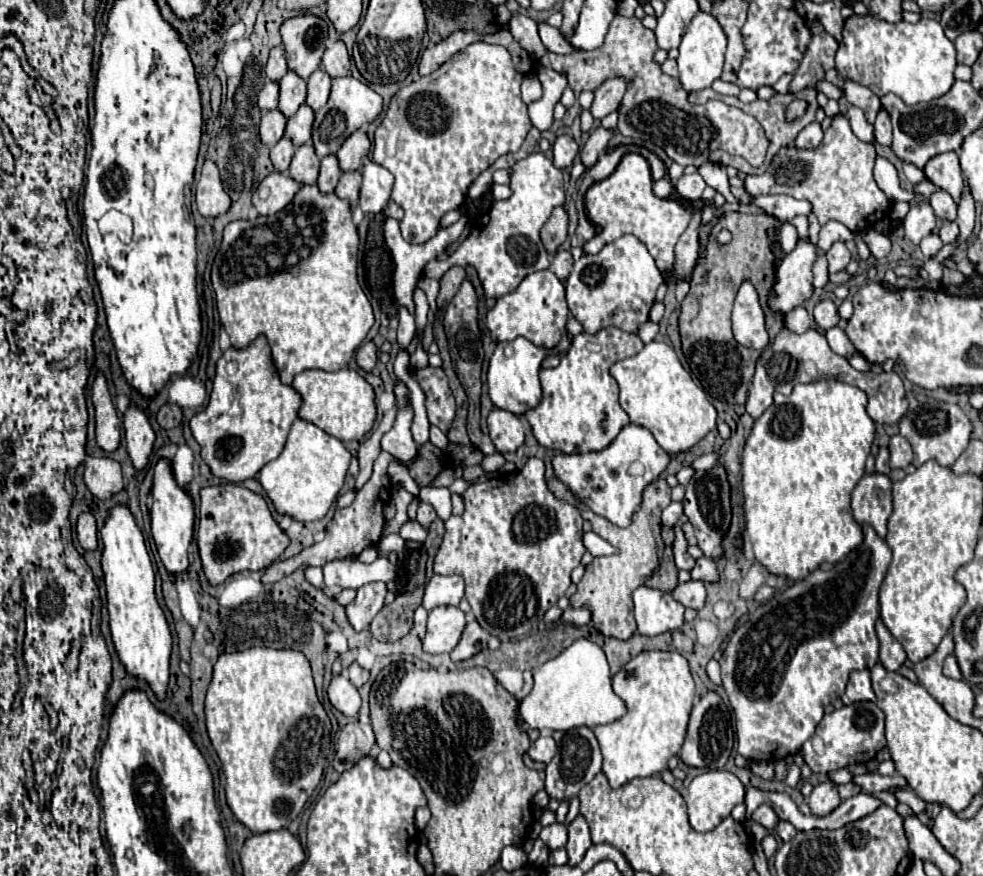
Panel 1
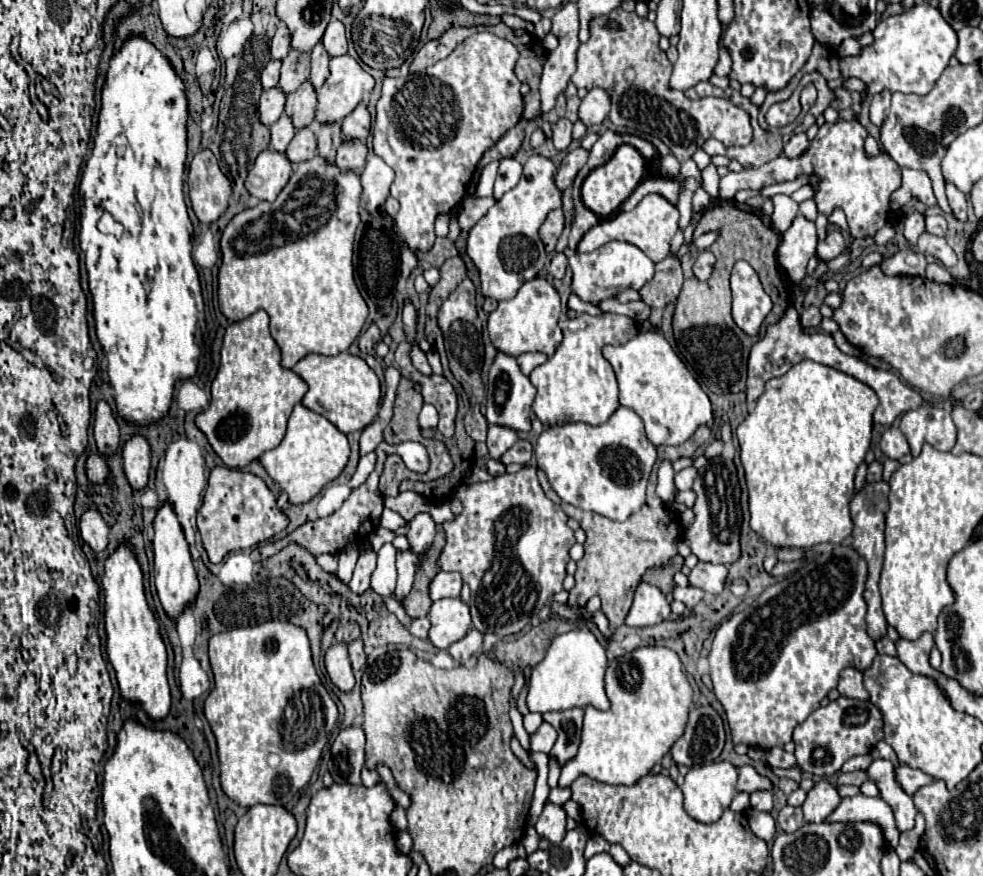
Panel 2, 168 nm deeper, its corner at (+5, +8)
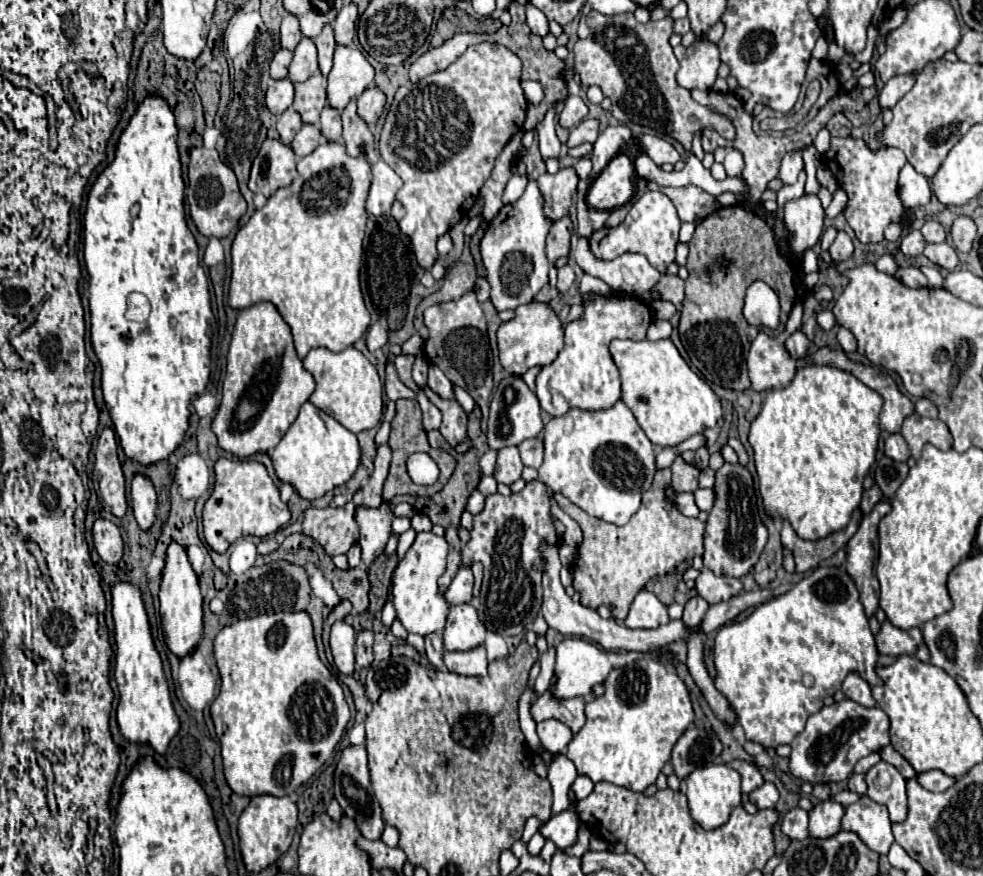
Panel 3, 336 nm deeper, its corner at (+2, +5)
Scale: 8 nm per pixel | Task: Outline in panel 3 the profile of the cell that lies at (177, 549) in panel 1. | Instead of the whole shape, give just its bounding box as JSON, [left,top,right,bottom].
[160,542,202,658]

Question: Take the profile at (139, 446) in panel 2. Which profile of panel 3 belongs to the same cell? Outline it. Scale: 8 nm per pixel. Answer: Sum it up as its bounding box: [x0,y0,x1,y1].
[132,476,156,530]

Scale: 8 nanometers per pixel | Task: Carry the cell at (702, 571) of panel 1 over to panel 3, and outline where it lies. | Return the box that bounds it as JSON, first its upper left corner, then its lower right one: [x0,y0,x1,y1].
[696,570,742,606]

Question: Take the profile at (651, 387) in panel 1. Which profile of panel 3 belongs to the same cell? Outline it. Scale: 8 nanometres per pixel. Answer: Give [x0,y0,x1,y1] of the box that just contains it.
[610,340,722,446]

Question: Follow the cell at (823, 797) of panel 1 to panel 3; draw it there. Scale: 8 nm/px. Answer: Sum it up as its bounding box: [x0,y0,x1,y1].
[810,800,844,838]

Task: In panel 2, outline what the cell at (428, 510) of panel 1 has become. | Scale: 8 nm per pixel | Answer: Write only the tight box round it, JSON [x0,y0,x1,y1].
[407,513,435,557]

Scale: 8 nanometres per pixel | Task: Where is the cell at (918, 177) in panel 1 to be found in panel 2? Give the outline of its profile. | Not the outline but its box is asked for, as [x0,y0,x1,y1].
[891,169,937,209]

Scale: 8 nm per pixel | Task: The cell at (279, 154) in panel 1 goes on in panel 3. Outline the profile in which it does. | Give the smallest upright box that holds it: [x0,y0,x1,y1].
[278,108,302,144]

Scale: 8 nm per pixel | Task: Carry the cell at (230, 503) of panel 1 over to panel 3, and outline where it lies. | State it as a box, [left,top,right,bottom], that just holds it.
[204,458,290,552]

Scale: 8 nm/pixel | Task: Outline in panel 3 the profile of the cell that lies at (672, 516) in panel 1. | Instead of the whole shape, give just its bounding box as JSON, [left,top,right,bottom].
[694,488,714,510]

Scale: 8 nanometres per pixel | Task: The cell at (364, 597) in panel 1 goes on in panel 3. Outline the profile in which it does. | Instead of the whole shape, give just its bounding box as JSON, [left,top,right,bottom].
[356,502,392,566]

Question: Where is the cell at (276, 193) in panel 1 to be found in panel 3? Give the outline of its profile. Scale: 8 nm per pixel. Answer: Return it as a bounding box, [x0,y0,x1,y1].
[248,140,296,198]

